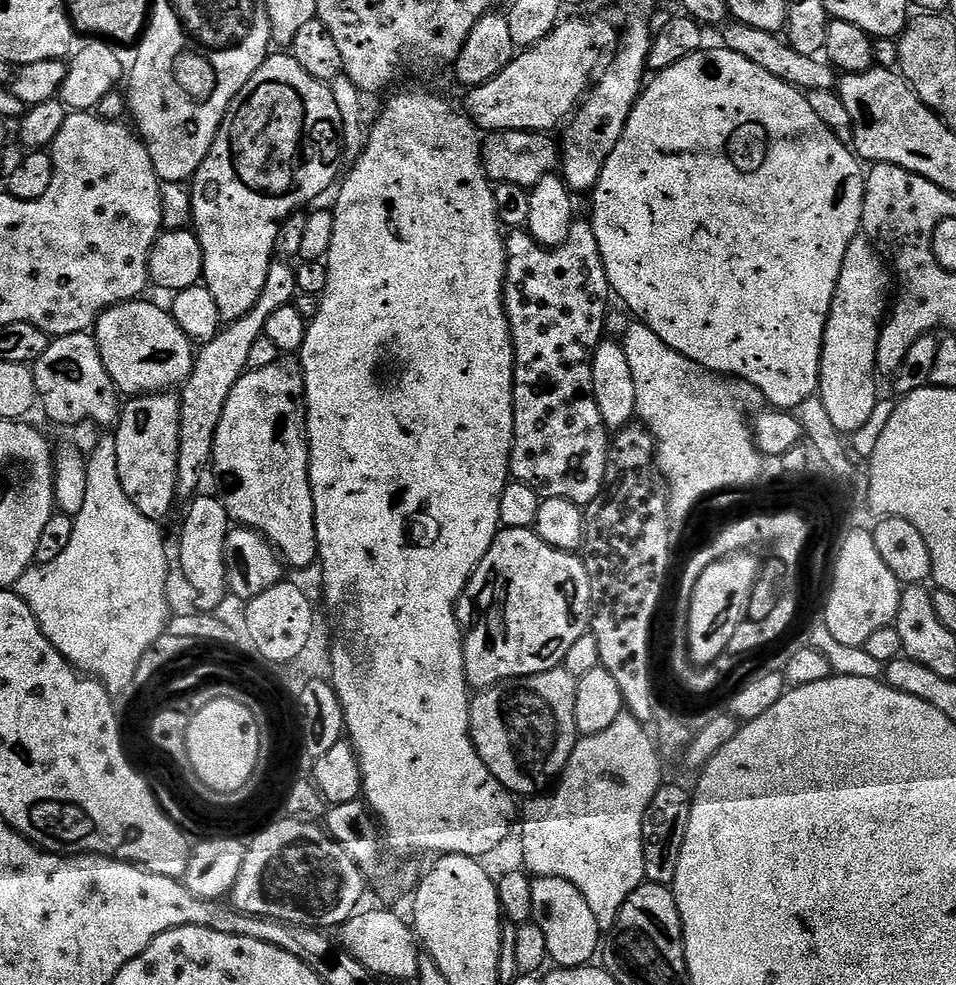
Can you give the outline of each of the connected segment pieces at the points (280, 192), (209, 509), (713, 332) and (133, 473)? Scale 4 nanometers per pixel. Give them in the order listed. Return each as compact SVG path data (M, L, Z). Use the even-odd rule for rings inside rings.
M284 54L284 56L269 55L268 59L262 62L262 66L258 66L258 70L250 78L250 82L246 82L246 86L242 86L242 90L238 90L238 94L230 102L222 126L214 138L214 146L210 146L210 154L206 154L202 166L190 181L192 224L204 255L204 279L202 283L204 287L210 290L210 294L214 294L214 302L218 302L221 321L231 322L237 320L254 308L254 302L258 300L258 294L262 294L262 286L266 286L266 274L270 270L274 259L275 239L279 236L281 224L288 217L299 213L299 208L303 204L318 199L332 183L334 183L333 185L337 183L342 172L341 132L341 115L338 114L337 103L334 102L334 94L331 93L329 85L318 78L310 78L310 74L306 74L306 70L302 70L302 66L298 66L298 62L291 54Z
M197 495L188 505L184 516L184 525L180 528L180 572L196 599L195 611L200 614L216 614L221 610L224 599L229 599L226 582L226 562L224 561L224 543L228 537L230 521L228 512L215 495Z
M705 47L682 58L682 62L674 62L663 74L653 75L646 86L632 107L618 146L614 146L610 158L606 158L606 166L602 166L602 174L590 193L590 223L594 238L598 238L608 287L615 299L617 296L636 315L633 317L639 323L654 330L670 350L693 360L706 372L753 384L760 390L761 397L772 403L769 405L773 409L799 410L802 402L817 395L820 387L822 338L826 334L834 290L842 274L846 250L850 250L850 242L862 232L865 169L855 151L834 138L830 129L818 119L818 114L814 114L803 91L777 82L770 70L762 70L758 62L750 62L750 58L742 58L742 54L734 54L729 48Z
M171 391L154 392L131 397L121 407L120 419L114 425L122 490L126 490L126 498L130 498L146 518L157 522L164 522L178 503L179 416L179 395Z

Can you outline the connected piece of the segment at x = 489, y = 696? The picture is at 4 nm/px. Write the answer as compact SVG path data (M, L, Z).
M561 666L542 674L506 680L492 688L477 691L471 697L468 717L476 753L482 762L486 762L490 774L494 774L494 778L498 778L498 782L502 782L502 786L517 797L532 798L543 793L564 771L578 739L574 722L576 682L577 677Z

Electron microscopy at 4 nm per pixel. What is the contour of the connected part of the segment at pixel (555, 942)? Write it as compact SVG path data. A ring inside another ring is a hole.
M538 876L533 879L534 890L534 923L541 928L546 940L547 959L556 968L582 968L597 959L602 948L602 930L598 926L598 918L590 911L586 898L582 898L582 890L566 878L550 878Z

